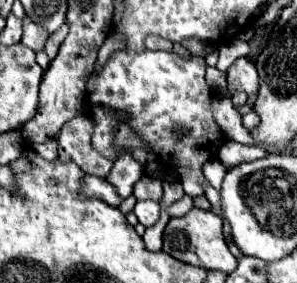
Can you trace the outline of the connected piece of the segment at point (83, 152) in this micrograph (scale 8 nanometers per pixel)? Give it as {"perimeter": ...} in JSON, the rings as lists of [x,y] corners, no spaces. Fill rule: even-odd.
{"perimeter":[[[79,115],[71,121],[67,121],[59,133],[59,159],[63,163],[75,163],[79,169],[87,175],[95,177],[107,177],[111,171],[113,161],[99,157],[91,145],[91,133],[93,133],[93,121],[85,115]]]}

